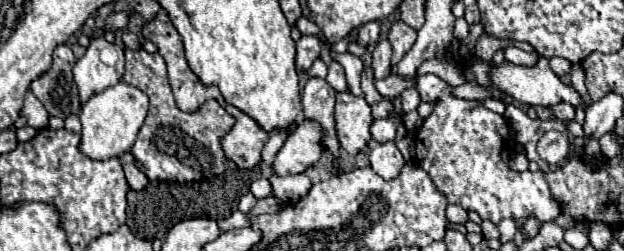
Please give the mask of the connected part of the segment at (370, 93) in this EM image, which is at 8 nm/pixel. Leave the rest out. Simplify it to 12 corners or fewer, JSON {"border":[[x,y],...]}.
{"border":[[362,73],[362,91],[368,105],[382,101],[372,85],[372,73]]}

